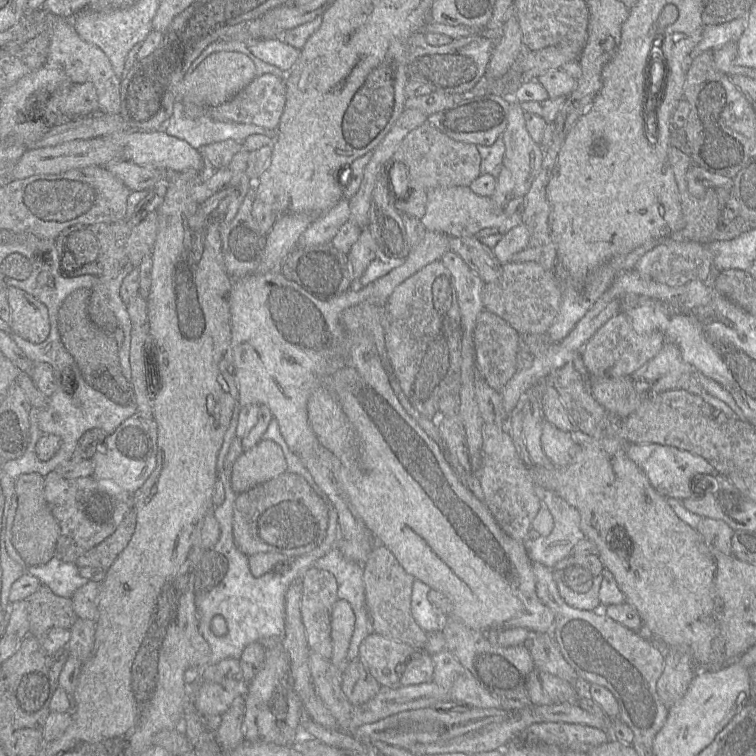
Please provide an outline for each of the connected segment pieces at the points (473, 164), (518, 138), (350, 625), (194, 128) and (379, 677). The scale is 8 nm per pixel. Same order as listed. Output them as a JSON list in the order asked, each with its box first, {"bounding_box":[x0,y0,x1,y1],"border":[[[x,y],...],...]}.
[{"bounding_box":[393,121,481,219],"border":[[[426,121],[418,128],[409,132],[394,153],[393,162],[406,167],[408,191],[401,198],[396,197],[395,207],[400,213],[407,213],[421,219],[426,211],[427,193],[436,187],[470,186],[481,175],[481,156],[475,144],[456,141],[440,132]]]},{"bounding_box":[502,98,544,198],"border":[[[509,98],[509,102],[508,125],[502,134],[505,143],[503,165],[514,180],[514,196],[524,198],[541,171],[544,150],[529,135],[520,103],[515,98]]]},{"bounding_box":[330,599,355,669],"border":[[[338,599],[331,615],[331,642],[333,646],[330,662],[338,669],[347,664],[347,653],[355,626],[355,614],[348,601]]]},{"bounding_box":[164,100,276,150],"border":[[[176,100],[173,113],[167,120],[164,130],[168,135],[184,140],[190,146],[201,150],[205,145],[227,139],[243,142],[252,134],[265,134],[274,137],[276,129],[265,129],[254,124],[237,122],[220,122],[201,116],[188,119],[183,114],[183,104]]]},{"bounding_box":[358,633,433,689],"border":[[[371,633],[361,643],[358,659],[382,687],[396,689],[403,686],[429,683],[433,680],[433,661],[423,649]]]}]

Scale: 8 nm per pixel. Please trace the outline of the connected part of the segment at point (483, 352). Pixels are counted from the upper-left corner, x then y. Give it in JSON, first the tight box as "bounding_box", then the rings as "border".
{"bounding_box":[473,309,522,392],"border":[[[483,309],[479,314],[473,333],[475,369],[495,391],[501,392],[517,369],[517,354],[522,336],[498,315]]]}

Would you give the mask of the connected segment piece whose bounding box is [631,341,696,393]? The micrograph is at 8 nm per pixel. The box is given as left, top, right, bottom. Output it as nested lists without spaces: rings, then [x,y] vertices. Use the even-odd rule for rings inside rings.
[[[665,341],[659,352],[631,377],[636,383],[648,384],[651,393],[658,393],[684,388],[693,371],[696,370],[683,360],[678,346]]]

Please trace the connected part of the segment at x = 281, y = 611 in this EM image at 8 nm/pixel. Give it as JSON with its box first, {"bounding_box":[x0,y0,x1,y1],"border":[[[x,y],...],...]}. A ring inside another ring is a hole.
{"bounding_box":[190,487,341,664],"border":[[[231,487],[225,488],[223,502],[212,510],[212,514],[219,524],[219,538],[212,548],[205,550],[201,554],[195,568],[190,571],[192,575],[195,603],[199,615],[199,631],[209,645],[210,664],[216,664],[226,658],[239,659],[246,646],[250,643],[260,642],[264,644],[265,649],[268,649],[282,639],[285,621],[285,595],[288,588],[295,580],[301,579],[309,568],[314,567],[314,563],[319,558],[333,549],[336,542],[341,537],[336,510],[322,491],[316,494],[322,499],[329,513],[328,528],[323,542],[310,553],[293,557],[290,563],[287,563],[282,570],[271,570],[260,577],[255,577],[249,569],[248,555],[242,553],[237,548],[233,538],[233,505],[237,493],[234,492]],[[215,616],[220,616],[224,619],[226,631],[220,629],[219,623],[214,625],[213,618]]]}

